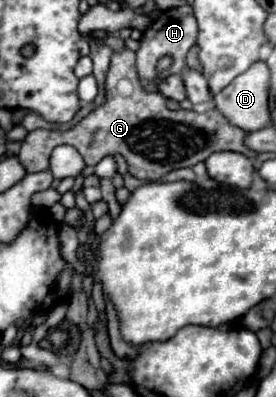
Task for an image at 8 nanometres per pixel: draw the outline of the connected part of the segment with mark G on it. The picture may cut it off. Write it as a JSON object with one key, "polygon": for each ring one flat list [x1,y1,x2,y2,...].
{"polygon":[[111,35,107,43,113,47,113,57,105,81,105,103,69,131,31,131,17,155,27,173,49,169,51,151,63,143,73,145,83,155,85,165,97,165,105,155,119,153,125,157,129,173,141,181,159,181,169,171,193,167,199,161,207,161,211,153,219,151,237,151,255,159,257,153,245,145,247,131,229,125,217,109,203,113,167,109,161,93,149,93,141,87,135,71,135,53,125,47,123,39]]}

